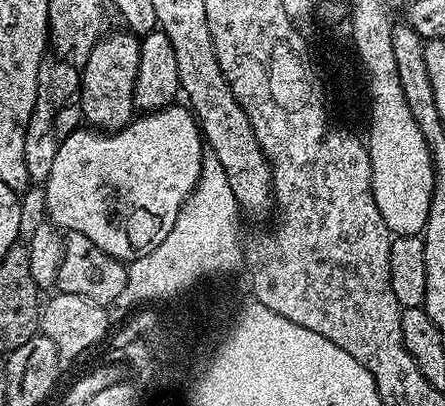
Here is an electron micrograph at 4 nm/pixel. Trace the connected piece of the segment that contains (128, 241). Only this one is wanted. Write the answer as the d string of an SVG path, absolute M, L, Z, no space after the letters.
M171 104L163 110L151 110L135 117L133 122L129 122L122 130L113 132L99 132L94 128L79 128L73 130L71 134L65 135L59 141L58 151L56 152L56 161L52 163L52 172L48 172L45 180L46 188L46 216L53 225L57 226L62 232L80 232L96 244L96 248L104 248L108 256L118 258L127 264L136 261L137 258L147 256L168 232L172 231L172 226L176 224L176 216L180 213L180 208L188 196L197 187L197 181L200 180L202 156L204 153L204 137L198 129L198 120L185 105Z

